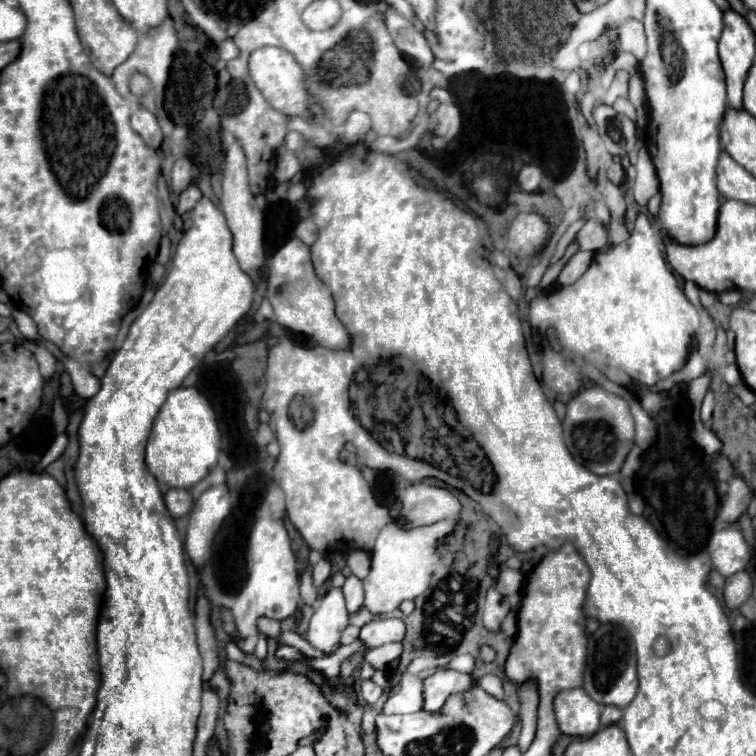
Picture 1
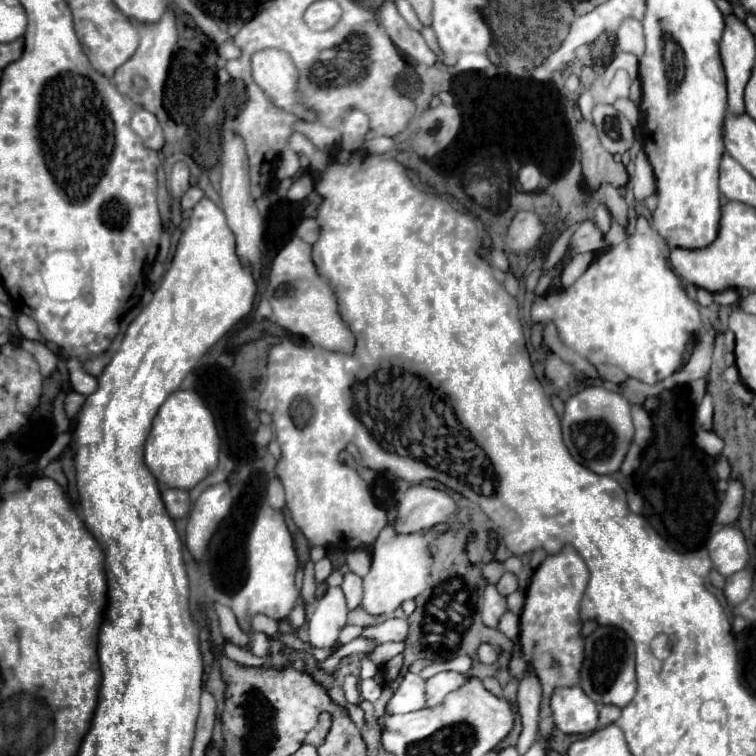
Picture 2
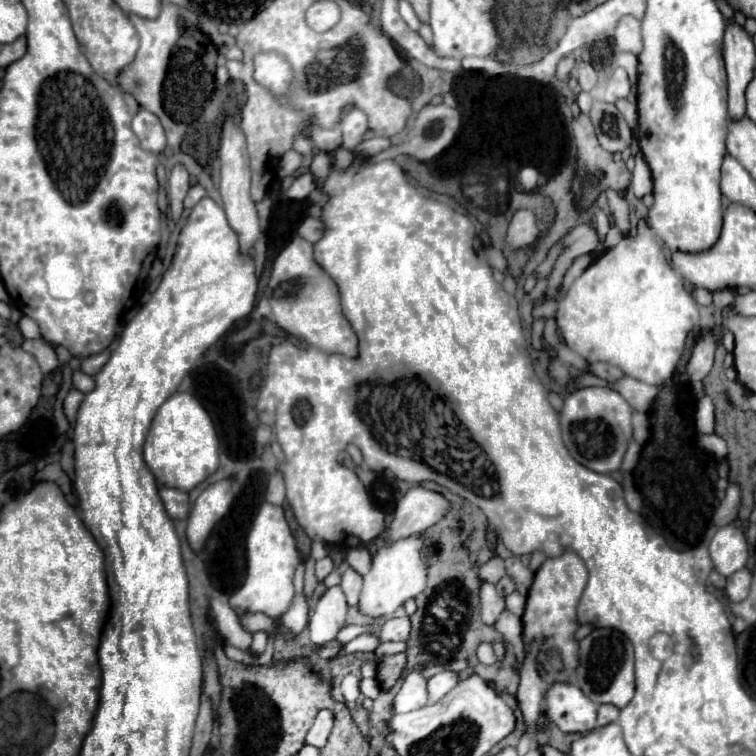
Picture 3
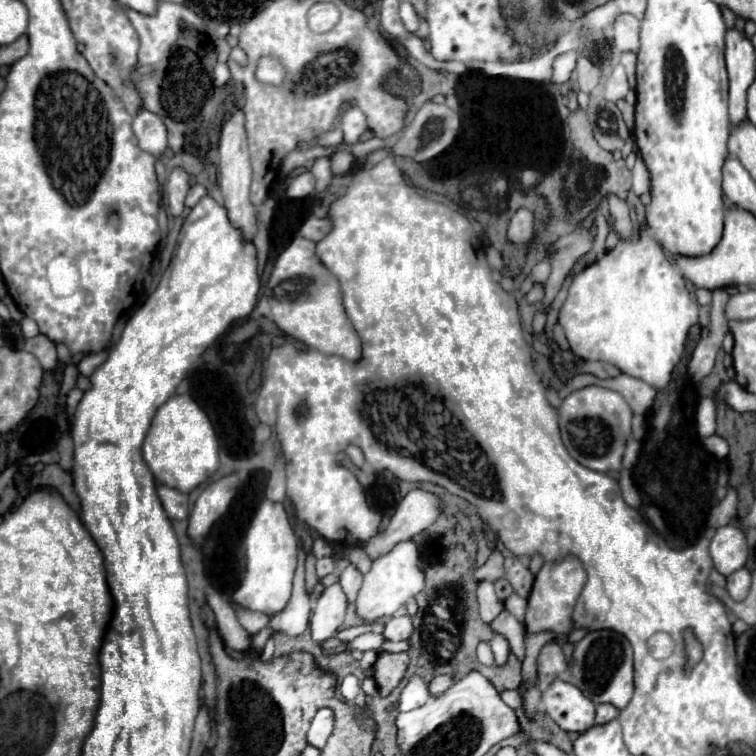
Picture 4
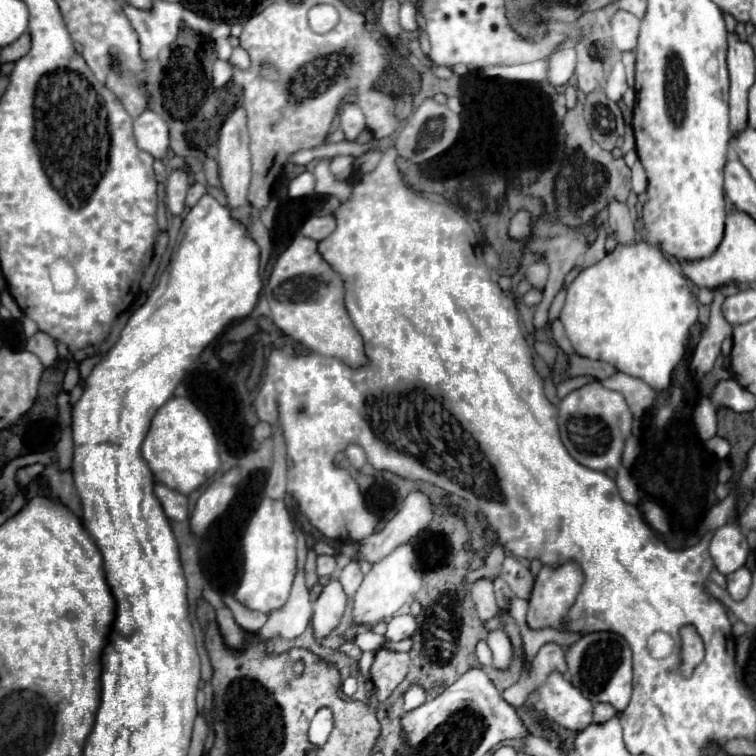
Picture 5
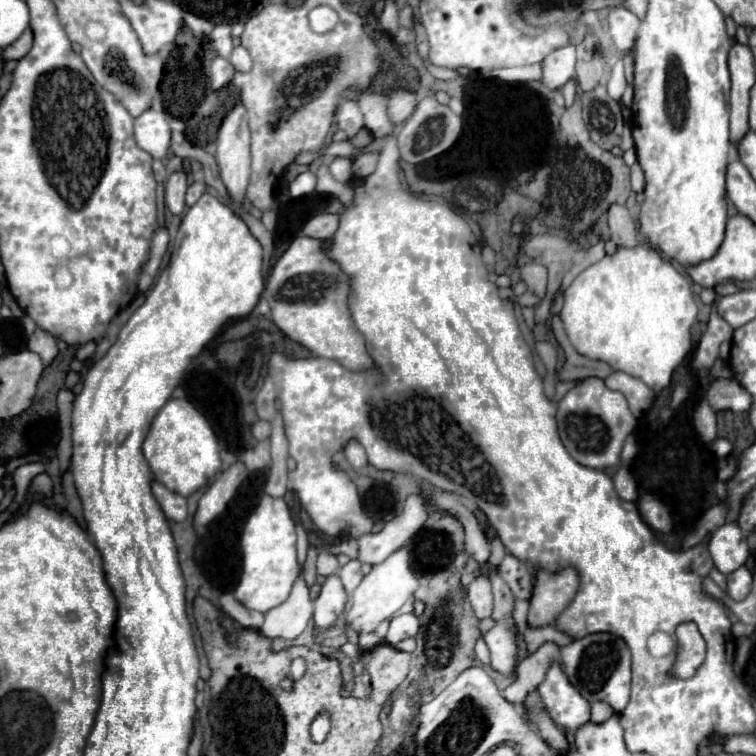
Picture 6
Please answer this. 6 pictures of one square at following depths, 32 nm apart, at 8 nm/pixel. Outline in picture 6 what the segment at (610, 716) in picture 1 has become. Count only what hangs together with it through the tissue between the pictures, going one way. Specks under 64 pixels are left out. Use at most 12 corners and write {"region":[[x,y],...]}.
{"region":[[592,704],[592,722],[604,722],[614,716],[610,704]]}

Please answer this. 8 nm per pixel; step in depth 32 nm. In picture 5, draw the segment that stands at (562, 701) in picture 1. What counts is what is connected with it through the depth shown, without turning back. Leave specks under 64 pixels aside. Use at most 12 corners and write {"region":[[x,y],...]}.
{"region":[[558,672],[538,688],[550,720],[572,732],[594,722],[594,704]]}

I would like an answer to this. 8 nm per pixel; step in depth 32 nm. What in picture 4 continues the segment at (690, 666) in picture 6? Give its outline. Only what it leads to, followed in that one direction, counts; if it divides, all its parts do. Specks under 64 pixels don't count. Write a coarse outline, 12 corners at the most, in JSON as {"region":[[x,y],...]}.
{"region":[[686,632],[688,666],[702,658],[702,648],[690,632]]}

